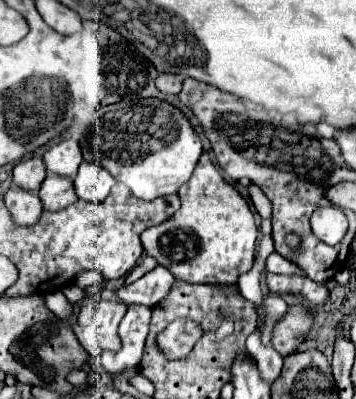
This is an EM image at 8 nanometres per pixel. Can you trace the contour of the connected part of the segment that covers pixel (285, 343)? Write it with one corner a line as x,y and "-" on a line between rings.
303,306
289,308
285,318
275,326
273,348
281,356
295,352
297,346
305,340
305,334
309,332
311,324
313,324
313,316
309,308
303,308

